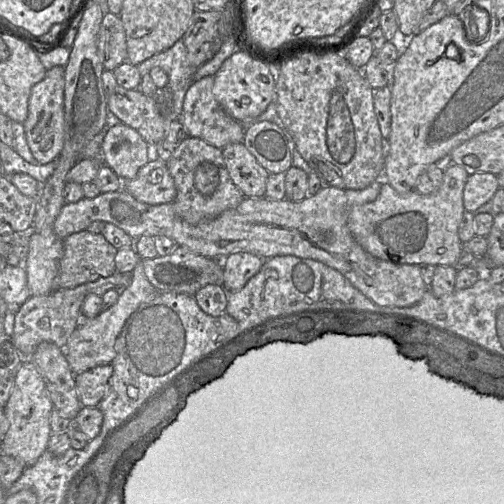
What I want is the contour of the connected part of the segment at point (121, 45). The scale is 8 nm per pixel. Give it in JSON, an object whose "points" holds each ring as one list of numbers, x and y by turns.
{"points":[[104,14,97,38,99,58,105,70,113,71,127,59,126,35,118,15]]}

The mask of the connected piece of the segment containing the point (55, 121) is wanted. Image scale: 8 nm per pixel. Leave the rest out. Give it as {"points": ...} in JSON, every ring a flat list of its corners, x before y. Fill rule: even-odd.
{"points":[[55,66,31,88,28,116,23,123,28,147,39,164,47,164,59,156,64,144,64,78,65,69]]}

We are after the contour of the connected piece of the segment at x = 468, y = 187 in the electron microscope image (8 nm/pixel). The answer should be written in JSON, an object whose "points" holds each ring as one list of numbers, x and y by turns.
{"points":[[475,173,468,176,463,190,466,211,475,212,493,198,500,188,497,176,492,173]]}

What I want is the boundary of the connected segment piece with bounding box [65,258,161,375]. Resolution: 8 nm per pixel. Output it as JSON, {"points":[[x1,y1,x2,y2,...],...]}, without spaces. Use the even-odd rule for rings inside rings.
{"points":[[143,260,131,272,131,283,123,291,118,301,109,309,102,310,94,318,82,317,78,326,71,334,65,347,66,359,72,372,76,375,94,367,111,364,116,356,115,342,127,319,137,308,157,295,157,289,149,282,144,274]]}

